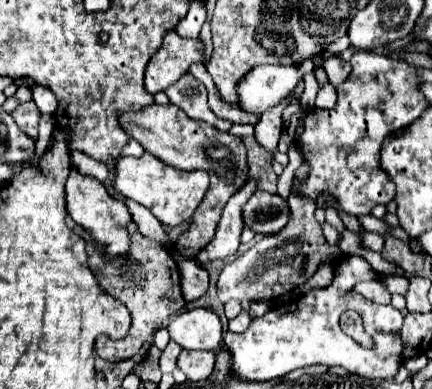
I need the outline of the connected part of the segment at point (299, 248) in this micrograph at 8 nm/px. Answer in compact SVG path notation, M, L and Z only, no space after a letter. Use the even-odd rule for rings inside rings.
M296 185L288 197L292 217L290 223L274 235L266 235L262 241L254 243L246 253L242 253L236 261L228 263L218 279L218 297L222 303L236 299L236 301L272 301L298 285L306 283L320 265L332 265L340 259L340 247L332 247L320 233L320 223L314 219L312 201L300 201L296 197Z

